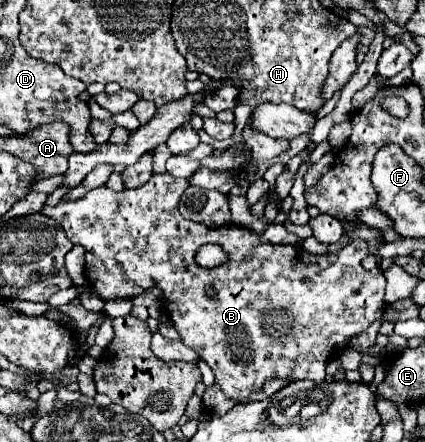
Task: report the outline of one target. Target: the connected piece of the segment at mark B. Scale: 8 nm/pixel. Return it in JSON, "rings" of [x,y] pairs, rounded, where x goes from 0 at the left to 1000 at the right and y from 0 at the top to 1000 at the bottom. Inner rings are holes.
{"rings":[[[386,391],[386,396],[358,396],[353,410],[325,428],[292,428],[282,437],[254,428],[254,423],[231,423],[231,428],[216,428],[212,437],[202,437],[193,450],[184,455],[146,455],[136,459],[132,468],[104,468],[99,482],[108,482],[113,491],[132,495],[160,541],[169,550],[184,550],[184,554],[198,554],[202,563],[202,627],[212,636],[212,645],[221,649],[221,658],[249,681],[249,676],[268,676],[268,672],[320,672],[329,667],[334,658],[353,654],[353,649],[372,649],[386,667],[386,699],[400,708],[400,722],[405,731],[414,735],[414,749],[424,753],[424,767],[433,771],[438,785],[456,790],[504,839],[504,853],[508,853],[508,871],[518,871],[518,880],[527,885],[527,894],[536,894],[536,903],[555,907],[555,912],[584,912],[588,898],[593,898],[593,885],[616,885],[616,871],[631,862],[631,857],[687,857],[687,862],[706,862],[706,857],[729,857],[739,867],[758,867],[762,853],[767,853],[767,821],[781,812],[786,794],[809,794],[824,776],[824,767],[852,749],[861,749],[871,740],[871,731],[889,726],[899,717],[899,695],[904,695],[904,627],[899,627],[899,613],[861,613],[852,604],[852,586],[866,577],[866,550],[856,541],[833,541],[824,545],[819,554],[809,554],[800,568],[791,572],[767,572],[767,577],[729,577],[701,559],[701,554],[640,554],[640,550],[602,550],[602,527],[598,523],[584,523],[574,514],[560,514],[560,509],[527,509],[518,518],[489,518],[480,514],[475,505],[456,505],[456,500],[442,500],[433,495],[424,482],[419,482],[419,459],[424,459],[424,446],[428,437],[438,432],[447,414],[438,405],[409,405],[405,396]],[[480,550],[508,550],[518,554],[532,577],[541,577],[541,586],[527,595],[527,600],[513,600],[513,604],[499,604],[499,609],[480,609],[471,604],[456,581],[466,572],[466,563],[480,554]]]}

